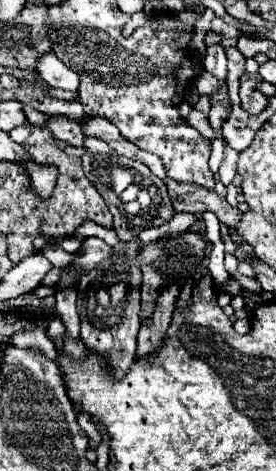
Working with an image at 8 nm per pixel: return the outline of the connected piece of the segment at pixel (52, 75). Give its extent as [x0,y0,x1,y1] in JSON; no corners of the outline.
[35,52,79,92]

